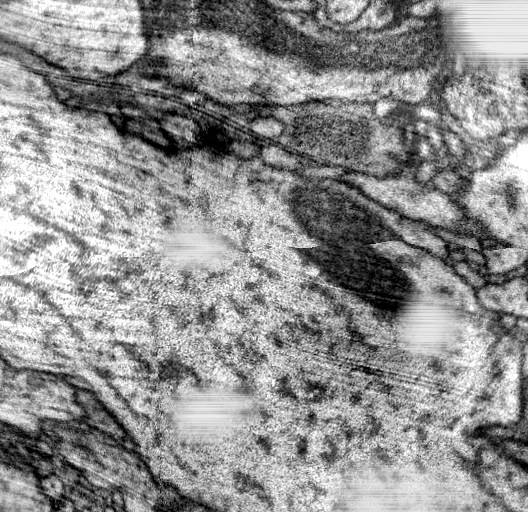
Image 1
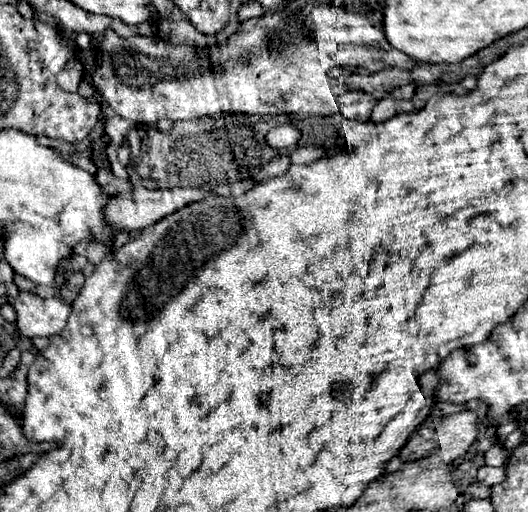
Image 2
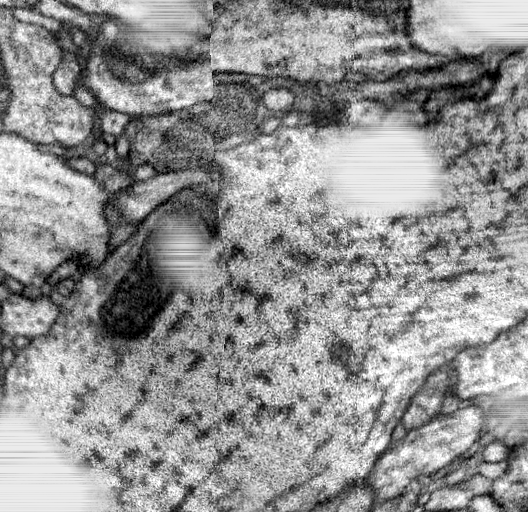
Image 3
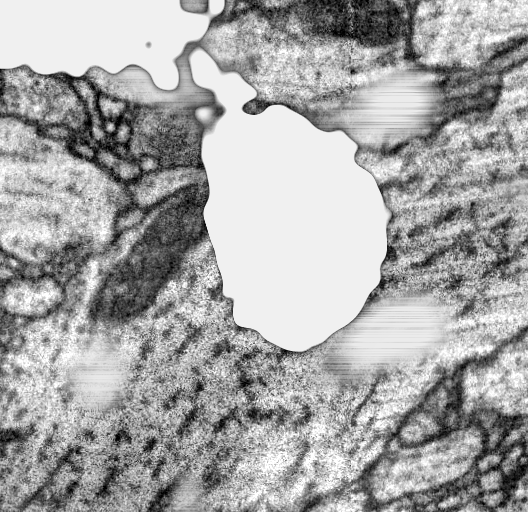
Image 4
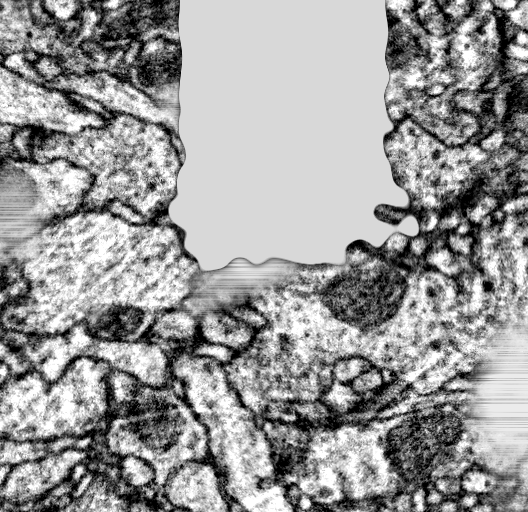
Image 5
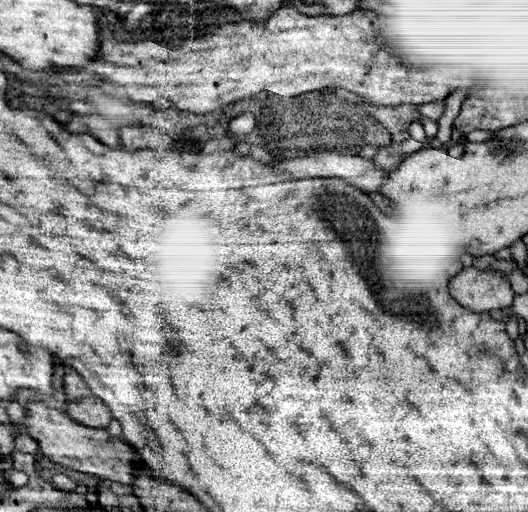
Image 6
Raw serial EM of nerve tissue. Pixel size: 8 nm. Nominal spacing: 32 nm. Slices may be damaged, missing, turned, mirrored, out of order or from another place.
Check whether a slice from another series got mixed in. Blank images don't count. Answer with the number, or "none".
5

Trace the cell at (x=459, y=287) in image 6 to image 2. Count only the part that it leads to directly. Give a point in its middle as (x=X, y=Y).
(x=38, y=318)

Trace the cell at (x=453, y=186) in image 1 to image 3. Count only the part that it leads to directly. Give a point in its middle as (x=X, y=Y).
(x=117, y=181)

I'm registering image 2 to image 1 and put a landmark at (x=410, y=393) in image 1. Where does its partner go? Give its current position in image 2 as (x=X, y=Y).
(x=122, y=405)

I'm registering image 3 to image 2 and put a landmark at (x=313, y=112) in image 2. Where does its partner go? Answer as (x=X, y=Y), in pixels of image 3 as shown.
(x=311, y=78)

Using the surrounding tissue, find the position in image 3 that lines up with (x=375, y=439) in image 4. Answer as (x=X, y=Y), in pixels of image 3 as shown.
(x=382, y=430)

